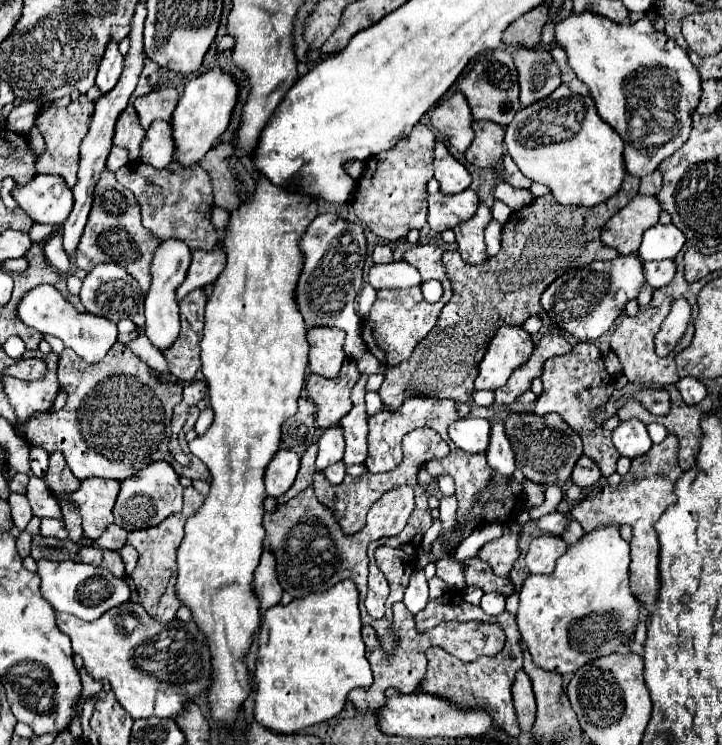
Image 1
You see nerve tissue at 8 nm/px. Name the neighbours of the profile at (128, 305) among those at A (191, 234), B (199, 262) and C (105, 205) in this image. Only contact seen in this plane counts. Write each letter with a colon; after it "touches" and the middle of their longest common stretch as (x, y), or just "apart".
A: apart
B: apart
C: touches (124, 268)

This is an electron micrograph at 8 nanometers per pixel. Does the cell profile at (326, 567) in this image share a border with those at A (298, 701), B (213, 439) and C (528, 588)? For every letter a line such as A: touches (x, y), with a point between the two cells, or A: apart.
A: touches (358, 596)
B: touches (264, 529)
C: apart

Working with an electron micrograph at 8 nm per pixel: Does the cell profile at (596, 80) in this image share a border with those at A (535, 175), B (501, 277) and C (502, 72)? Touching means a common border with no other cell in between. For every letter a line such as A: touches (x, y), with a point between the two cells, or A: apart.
A: touches (614, 130)
B: touches (633, 175)
C: apart

